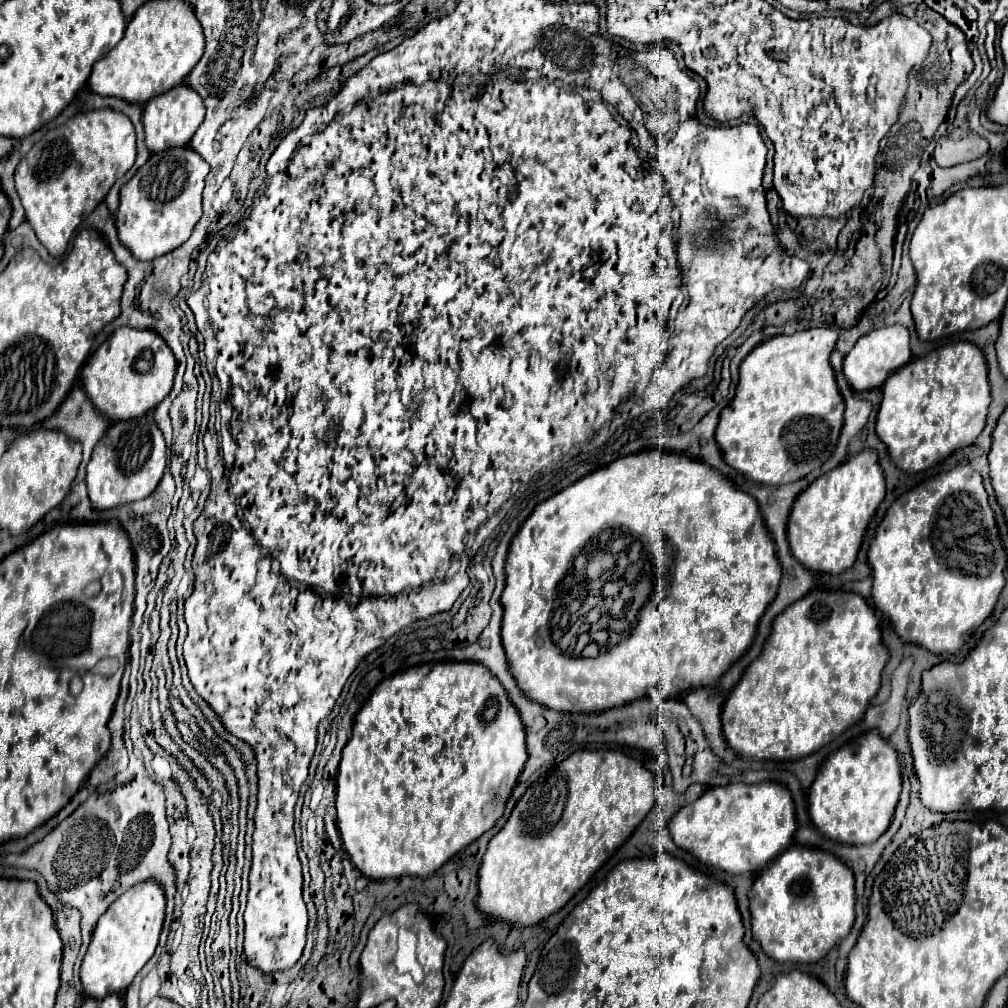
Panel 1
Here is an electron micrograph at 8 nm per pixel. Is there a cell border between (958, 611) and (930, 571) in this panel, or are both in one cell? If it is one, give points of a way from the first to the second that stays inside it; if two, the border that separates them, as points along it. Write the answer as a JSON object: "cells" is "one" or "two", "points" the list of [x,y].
{"cells":"one","points":[[952,587]]}

